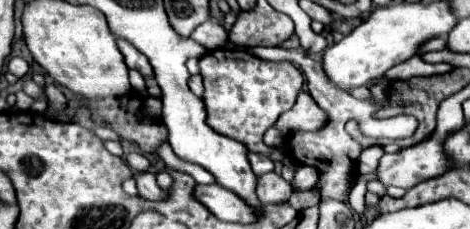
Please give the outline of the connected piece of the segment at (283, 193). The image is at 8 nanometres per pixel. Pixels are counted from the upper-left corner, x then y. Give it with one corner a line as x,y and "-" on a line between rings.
275,172
257,178
257,198
261,202
277,202
289,198
289,184

